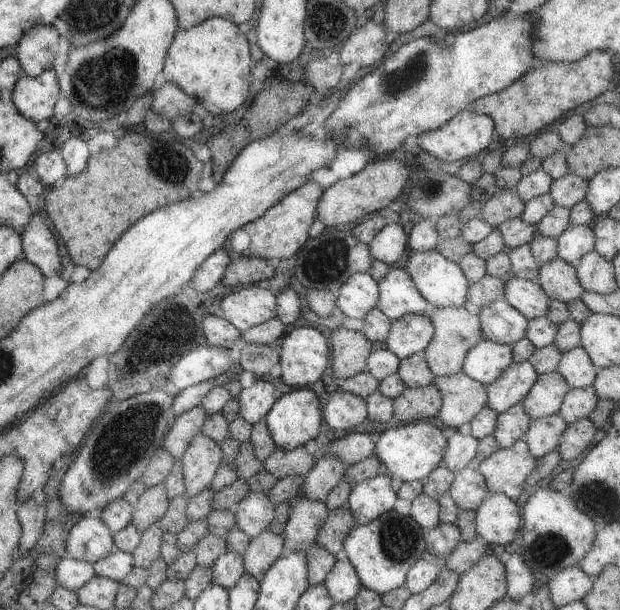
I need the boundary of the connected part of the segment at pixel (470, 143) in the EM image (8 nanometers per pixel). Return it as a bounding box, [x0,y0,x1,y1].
[416,108,494,161]

